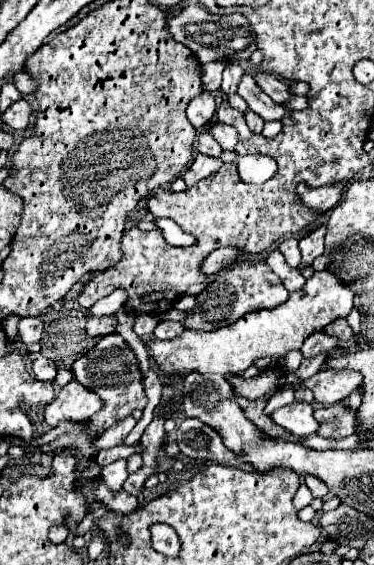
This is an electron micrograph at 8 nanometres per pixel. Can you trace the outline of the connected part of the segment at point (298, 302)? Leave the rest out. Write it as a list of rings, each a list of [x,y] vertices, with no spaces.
[[[315,272],[307,284],[291,292],[287,302],[273,308],[273,310],[259,310],[259,312],[249,312],[243,318],[239,318],[235,324],[223,326],[219,330],[185,330],[181,336],[173,340],[153,340],[149,344],[149,358],[155,360],[159,374],[175,380],[183,378],[189,372],[215,372],[215,374],[235,374],[229,378],[229,384],[233,386],[233,392],[241,398],[247,400],[257,400],[265,396],[269,390],[273,390],[281,378],[279,368],[269,368],[261,372],[255,378],[241,378],[237,374],[245,372],[257,358],[263,356],[285,356],[287,352],[301,348],[307,336],[313,332],[323,330],[331,320],[345,318],[353,310],[353,290],[345,286],[341,280],[331,276],[331,272]]]

